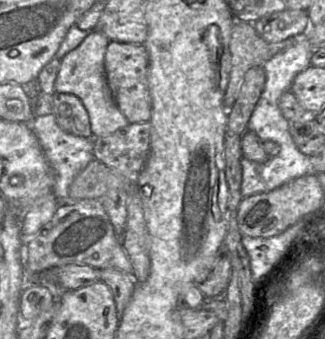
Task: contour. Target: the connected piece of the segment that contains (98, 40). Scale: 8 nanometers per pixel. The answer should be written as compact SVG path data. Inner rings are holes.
M98 31L89 32L81 44L60 61L55 93L77 96L86 108L94 138L104 137L126 127L129 122L115 103L105 73L105 53L110 40Z

